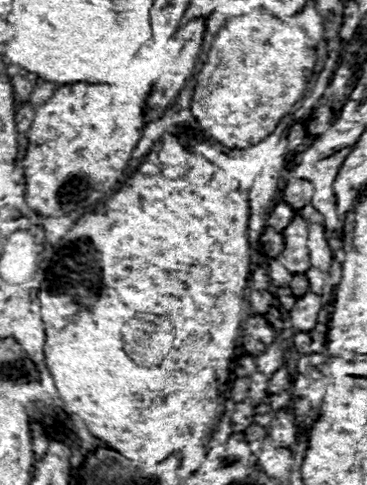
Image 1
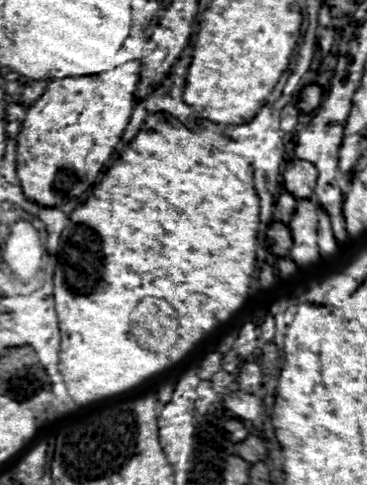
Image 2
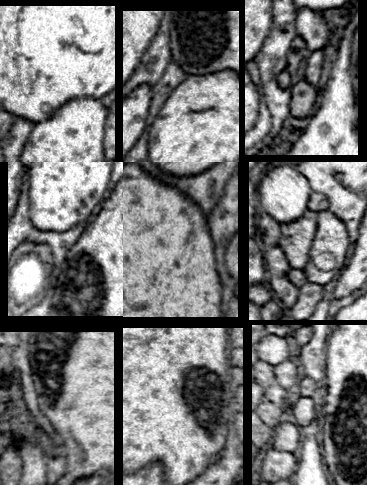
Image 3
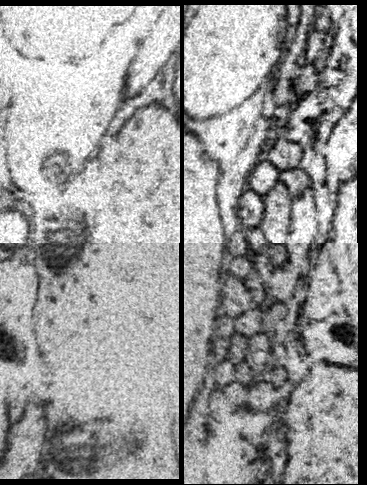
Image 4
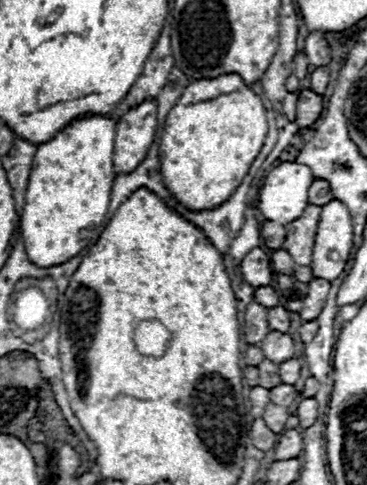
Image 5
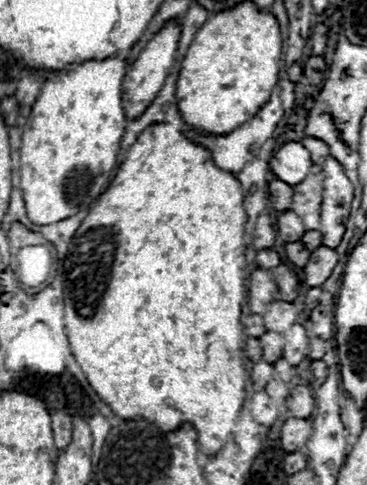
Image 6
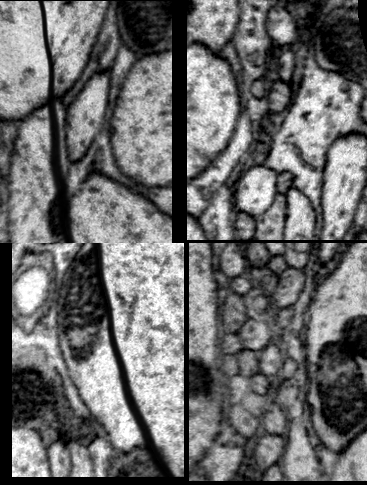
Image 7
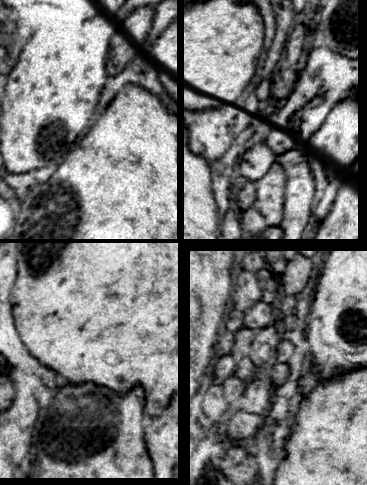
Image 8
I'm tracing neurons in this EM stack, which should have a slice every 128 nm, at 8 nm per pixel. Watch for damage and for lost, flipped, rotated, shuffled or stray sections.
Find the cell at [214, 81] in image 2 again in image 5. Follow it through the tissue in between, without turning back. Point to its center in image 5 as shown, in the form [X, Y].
[219, 128]

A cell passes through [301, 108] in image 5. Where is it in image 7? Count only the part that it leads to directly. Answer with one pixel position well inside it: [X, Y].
[280, 97]

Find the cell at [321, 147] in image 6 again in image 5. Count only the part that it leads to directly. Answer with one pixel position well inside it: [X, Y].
[320, 194]

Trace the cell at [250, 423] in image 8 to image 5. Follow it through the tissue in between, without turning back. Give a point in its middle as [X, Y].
[283, 473]

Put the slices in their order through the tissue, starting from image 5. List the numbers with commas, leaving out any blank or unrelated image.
5, 3, 7, 6, 8, 4, 1, 2

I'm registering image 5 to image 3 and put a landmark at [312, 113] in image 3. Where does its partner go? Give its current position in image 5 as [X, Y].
[321, 115]

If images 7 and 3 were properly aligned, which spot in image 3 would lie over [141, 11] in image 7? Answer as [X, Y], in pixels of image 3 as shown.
[199, 19]

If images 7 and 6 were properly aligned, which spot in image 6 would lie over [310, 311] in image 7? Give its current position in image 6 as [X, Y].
[341, 293]

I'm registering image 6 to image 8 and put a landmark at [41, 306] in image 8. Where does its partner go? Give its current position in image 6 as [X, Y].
[92, 332]

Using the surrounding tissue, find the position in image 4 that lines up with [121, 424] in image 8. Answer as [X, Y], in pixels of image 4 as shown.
[146, 439]

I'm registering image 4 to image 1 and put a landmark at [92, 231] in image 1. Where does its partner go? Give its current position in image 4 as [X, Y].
[75, 201]

